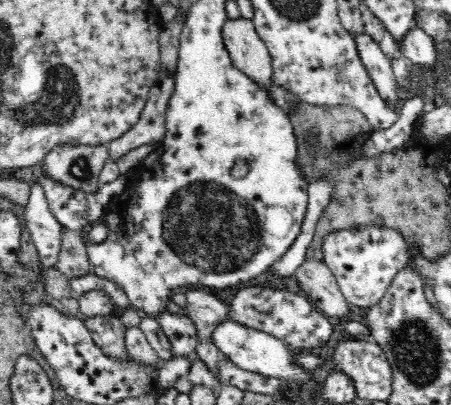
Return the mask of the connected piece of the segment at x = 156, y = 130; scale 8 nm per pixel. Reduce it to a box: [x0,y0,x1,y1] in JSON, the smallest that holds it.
[99,66,175,184]

